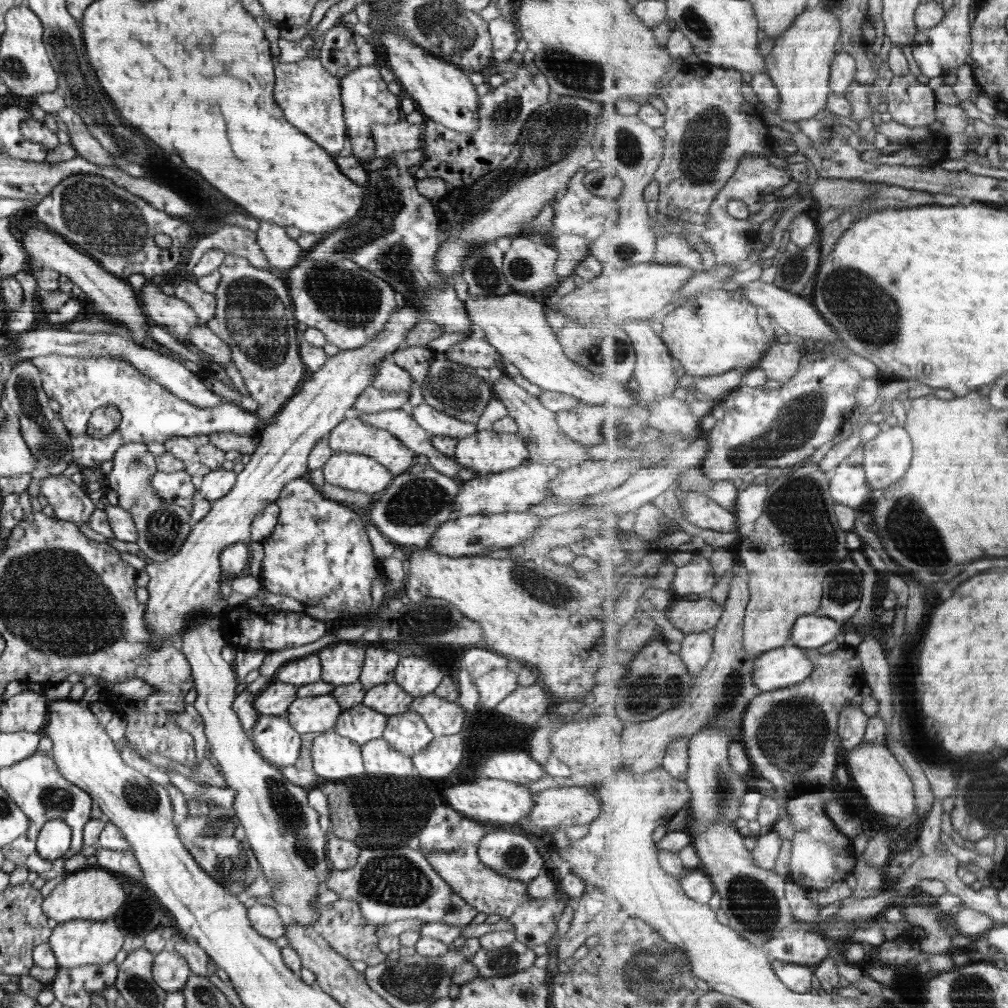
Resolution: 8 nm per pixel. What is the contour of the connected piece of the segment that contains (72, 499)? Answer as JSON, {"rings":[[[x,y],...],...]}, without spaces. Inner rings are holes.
{"rings":[[[52,474],[41,481],[40,492],[46,496],[58,519],[73,523],[78,528],[88,525],[95,505],[84,485],[80,486],[70,478]]]}

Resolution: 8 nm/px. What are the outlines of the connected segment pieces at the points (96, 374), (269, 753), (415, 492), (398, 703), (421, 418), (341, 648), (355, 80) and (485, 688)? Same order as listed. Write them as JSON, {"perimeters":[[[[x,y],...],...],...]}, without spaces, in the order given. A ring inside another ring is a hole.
{"perimeters":[[[[47,354],[36,356],[31,361],[40,371],[44,392],[60,403],[59,414],[70,435],[73,462],[81,468],[100,468],[102,462],[113,460],[117,448],[127,442],[148,445],[152,442],[164,443],[172,437],[219,432],[252,436],[259,428],[264,428],[258,415],[231,402],[224,401],[214,408],[194,406],[178,398],[119,356]],[[106,405],[112,405],[121,412],[121,422],[114,434],[97,439],[87,433],[87,424],[90,415],[97,408]]],[[[259,715],[249,733],[258,752],[280,769],[294,766],[300,754],[300,733],[285,716]]],[[[434,467],[422,472],[406,471],[393,477],[390,487],[370,509],[370,522],[378,532],[407,554],[426,548],[437,529],[454,519],[452,504],[458,495],[462,482],[438,472]]],[[[392,681],[379,684],[366,691],[361,703],[389,717],[408,712],[414,699]]],[[[424,402],[414,407],[414,420],[431,436],[463,439],[477,431],[477,424],[464,422],[432,408]]],[[[347,641],[320,649],[321,680],[334,686],[344,686],[359,680],[365,650]]],[[[370,64],[354,68],[341,79],[341,101],[346,125],[347,139],[352,147],[353,157],[364,162],[372,161],[376,155],[376,146],[372,126],[375,124],[396,124],[404,119],[401,112],[401,96],[394,96],[386,82],[382,80],[379,66]]],[[[506,668],[495,670],[492,676],[480,676],[474,679],[478,686],[480,706],[484,708],[496,708],[509,694],[512,694],[520,685],[518,674],[510,672]]]]}

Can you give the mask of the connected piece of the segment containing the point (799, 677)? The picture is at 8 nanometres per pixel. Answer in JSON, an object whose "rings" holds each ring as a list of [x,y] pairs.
{"rings":[[[791,645],[758,657],[756,684],[765,691],[777,691],[804,683],[817,671],[806,648]]]}

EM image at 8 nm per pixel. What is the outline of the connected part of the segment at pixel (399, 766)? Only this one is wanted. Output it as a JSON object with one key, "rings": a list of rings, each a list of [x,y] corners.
{"rings":[[[383,737],[370,740],[361,746],[364,770],[374,776],[417,776],[419,772],[412,766],[408,755],[393,749]]]}

